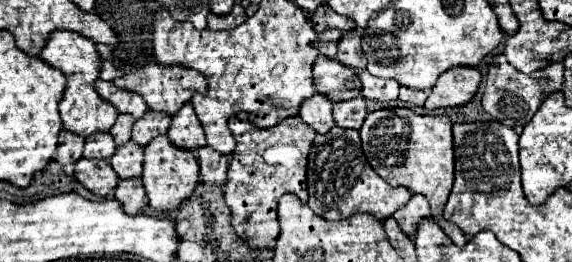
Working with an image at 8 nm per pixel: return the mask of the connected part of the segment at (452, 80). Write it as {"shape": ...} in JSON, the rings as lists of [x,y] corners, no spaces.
{"shape":[[[473,67],[449,69],[449,73],[441,73],[437,85],[433,85],[433,89],[429,91],[425,109],[465,105],[473,99],[479,83],[481,83],[481,73]]]}

